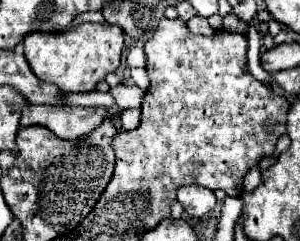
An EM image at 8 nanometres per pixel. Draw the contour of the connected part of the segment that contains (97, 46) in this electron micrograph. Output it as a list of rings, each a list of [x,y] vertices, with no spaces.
[[[83,23],[79,27],[67,29],[65,33],[29,33],[23,39],[25,59],[31,71],[45,83],[57,85],[61,91],[85,93],[93,91],[107,73],[113,73],[119,67],[123,53],[125,33],[119,25],[99,25]]]

